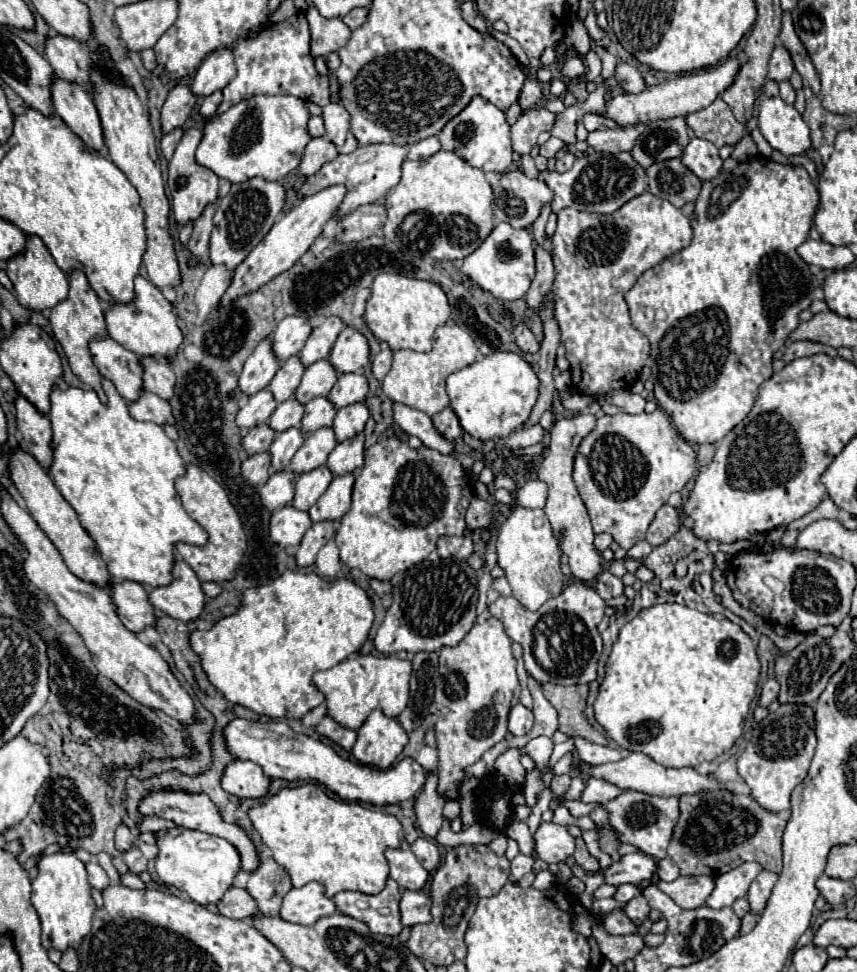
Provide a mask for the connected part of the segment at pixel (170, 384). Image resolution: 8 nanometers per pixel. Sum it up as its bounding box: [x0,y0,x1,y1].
[140,358,176,400]

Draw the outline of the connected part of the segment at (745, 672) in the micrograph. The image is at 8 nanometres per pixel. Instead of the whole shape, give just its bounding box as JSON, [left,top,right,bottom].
[594,604,758,768]

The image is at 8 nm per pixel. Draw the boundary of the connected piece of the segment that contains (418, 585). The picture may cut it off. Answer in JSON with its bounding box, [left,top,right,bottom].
[374,558,478,654]

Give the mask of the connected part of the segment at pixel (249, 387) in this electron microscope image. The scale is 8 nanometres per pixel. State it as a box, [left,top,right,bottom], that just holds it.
[240,338,280,396]

